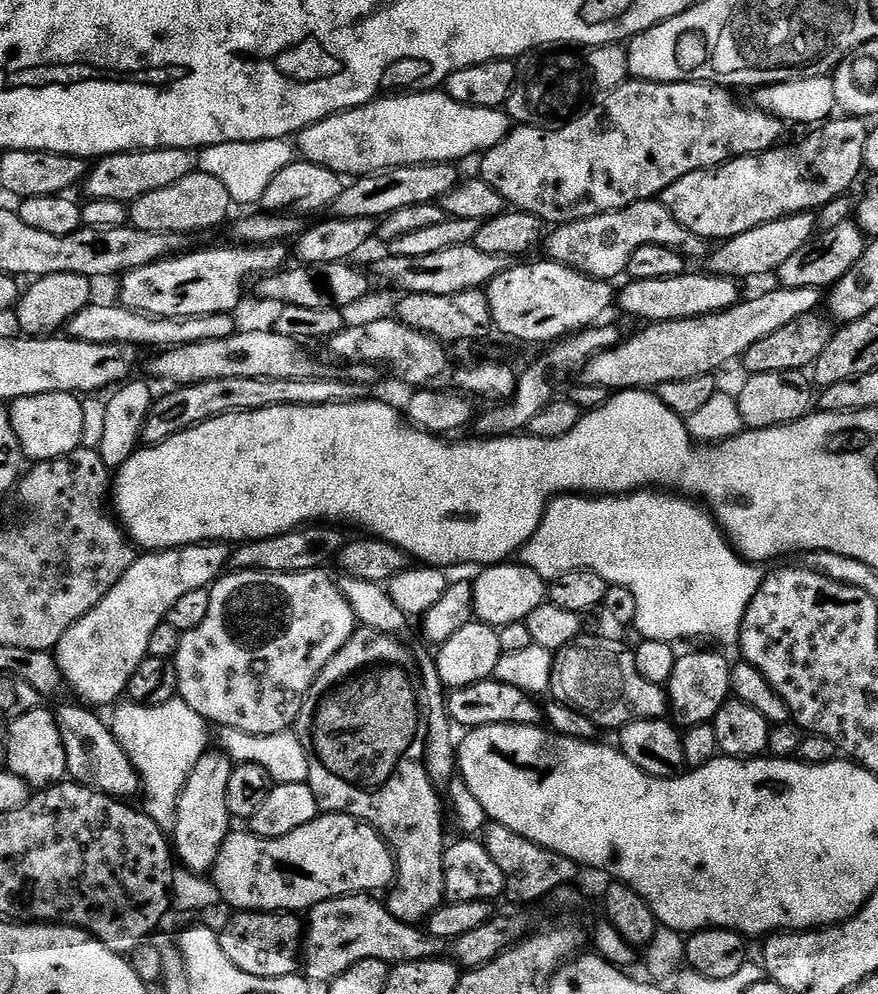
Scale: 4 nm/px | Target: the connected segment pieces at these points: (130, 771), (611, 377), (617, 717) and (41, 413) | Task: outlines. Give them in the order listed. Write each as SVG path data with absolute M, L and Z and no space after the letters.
M83 703L64 704L55 709L58 730L62 730L62 744L66 746L66 766L68 776L75 783L92 788L96 792L104 792L108 796L117 798L132 798L141 791L140 773L136 771L126 750L112 733L111 727L104 724L95 716L91 707Z
M779 286L773 288L773 292L764 292L753 300L741 299L740 303L725 312L649 323L641 327L644 329L637 336L584 365L578 376L579 383L606 388L609 393L615 394L625 390L656 390L666 382L719 373L723 364L743 358L754 342L790 326L790 322L821 307L821 289L794 291Z
M581 634L570 646L553 655L550 696L555 703L586 714L600 730L619 730L630 722L662 720L670 712L667 691L638 674L635 651L608 636Z
M51 392L11 401L8 409L14 434L29 461L53 460L81 447L83 403L79 395L70 392Z

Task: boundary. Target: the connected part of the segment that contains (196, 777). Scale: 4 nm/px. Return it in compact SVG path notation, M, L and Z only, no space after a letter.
M209 750L198 758L190 778L186 778L186 786L176 807L176 827L170 833L170 840L174 845L175 859L191 872L211 873L224 840L233 827L234 817L226 806L226 790L230 790L233 767L234 761L223 751Z

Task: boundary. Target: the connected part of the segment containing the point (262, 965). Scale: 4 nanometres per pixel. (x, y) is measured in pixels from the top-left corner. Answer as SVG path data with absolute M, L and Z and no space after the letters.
M237 911L219 929L222 951L238 970L254 974L254 978L286 978L297 975L302 964L302 945L305 929L299 915L290 912L241 912Z

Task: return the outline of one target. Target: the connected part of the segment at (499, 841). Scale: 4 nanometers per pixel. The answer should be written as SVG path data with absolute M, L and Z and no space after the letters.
M495 822L489 823L482 833L482 842L490 850L490 858L502 870L507 899L516 904L532 904L543 896L551 897L559 888L575 885L582 873L581 865L570 858L560 856L530 838Z

